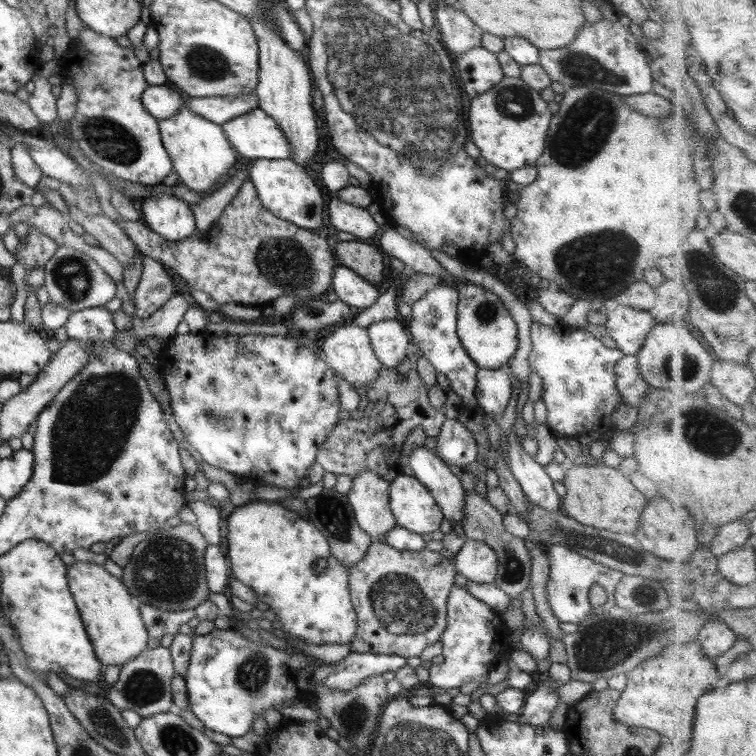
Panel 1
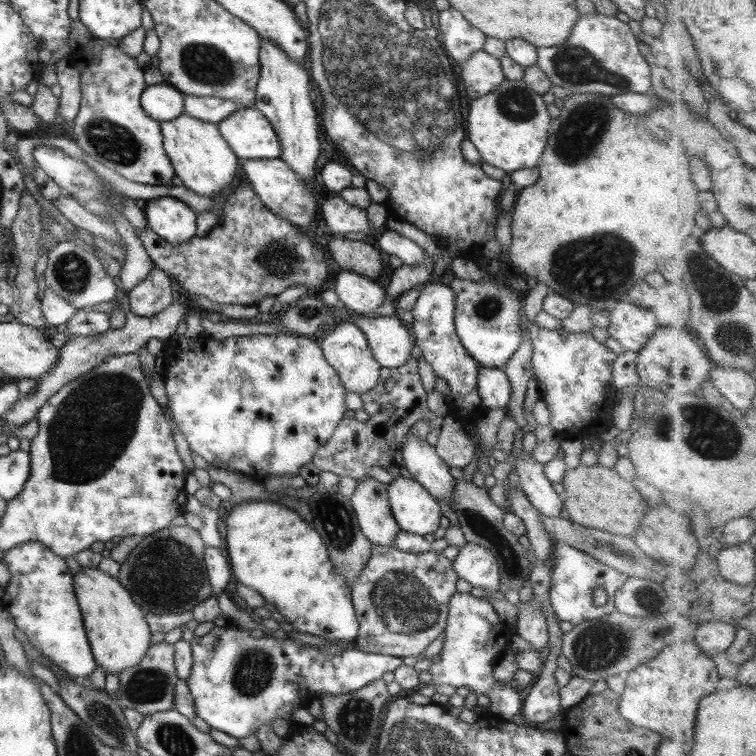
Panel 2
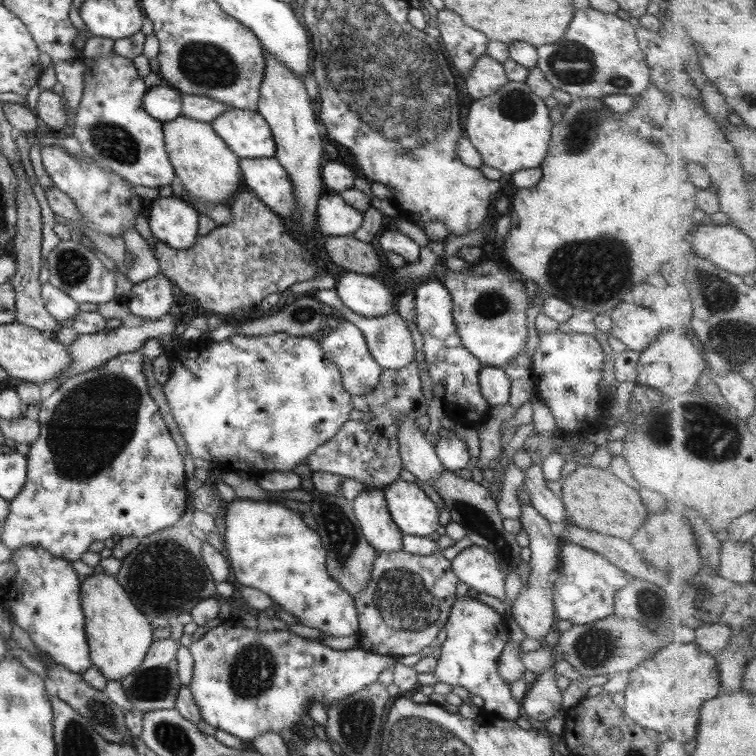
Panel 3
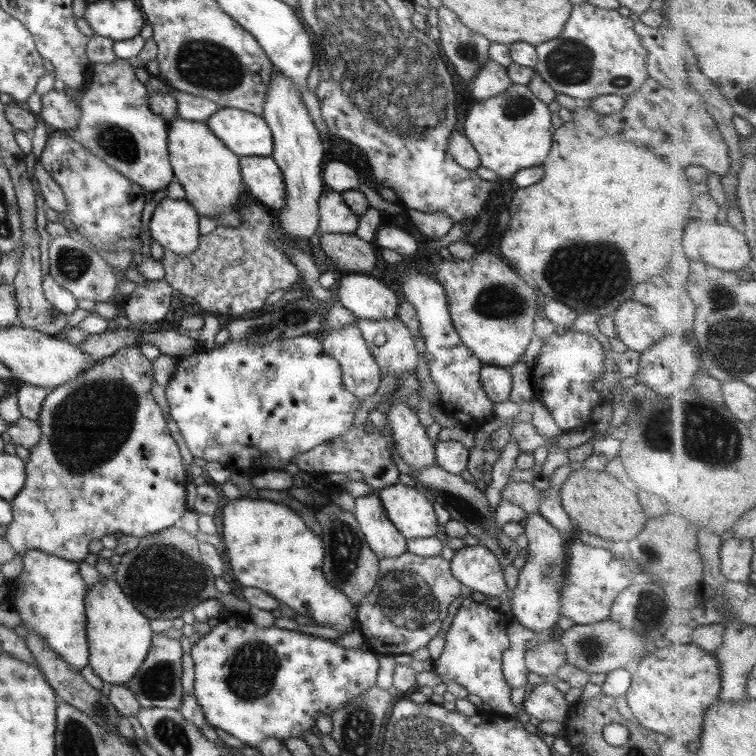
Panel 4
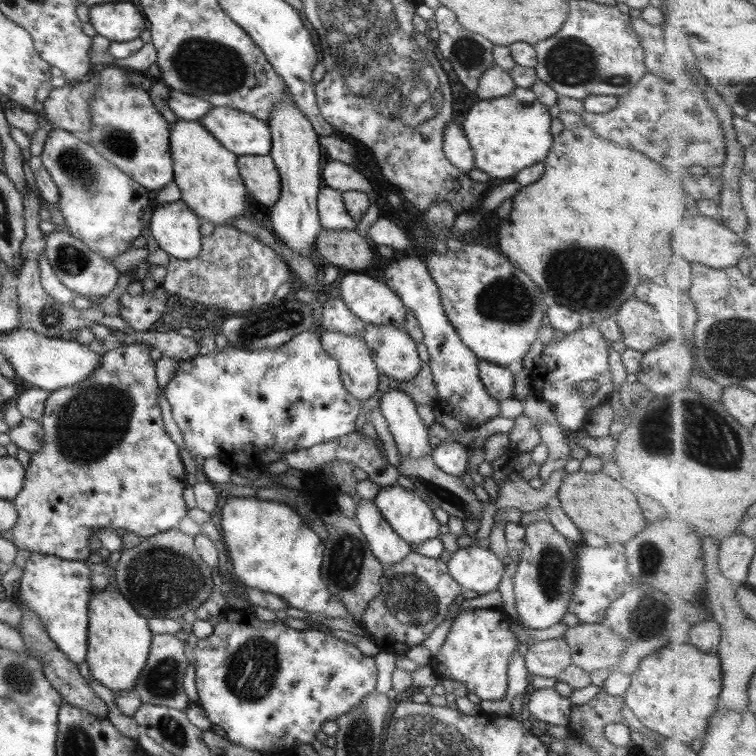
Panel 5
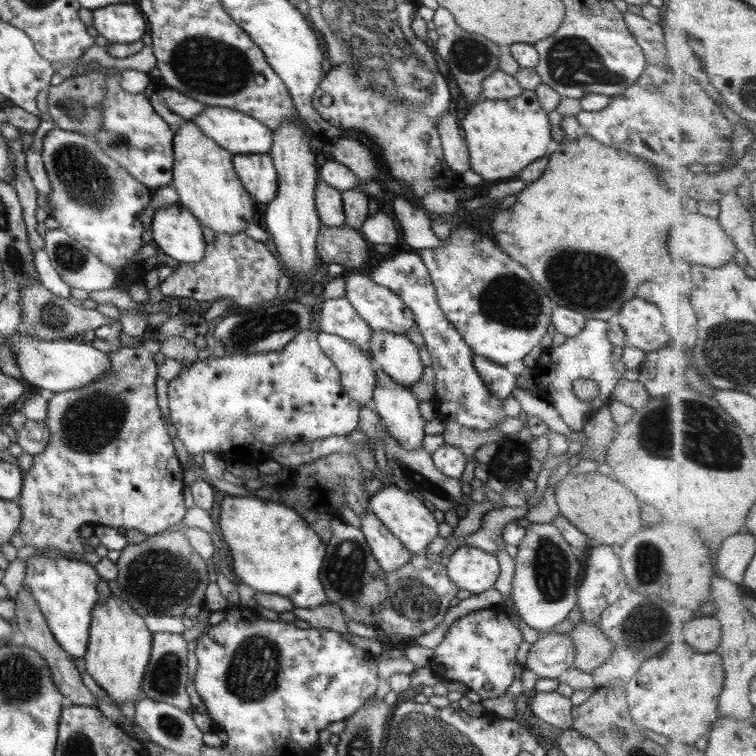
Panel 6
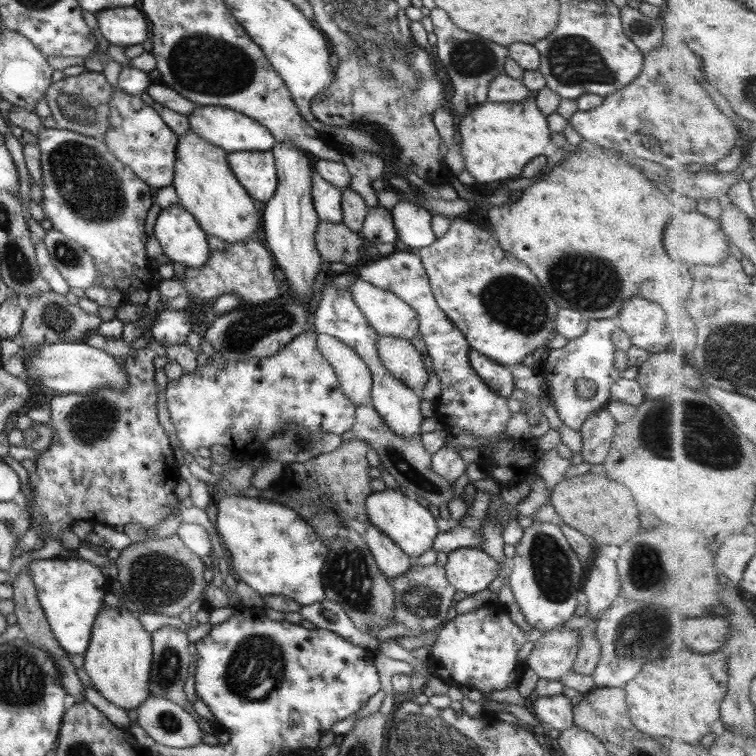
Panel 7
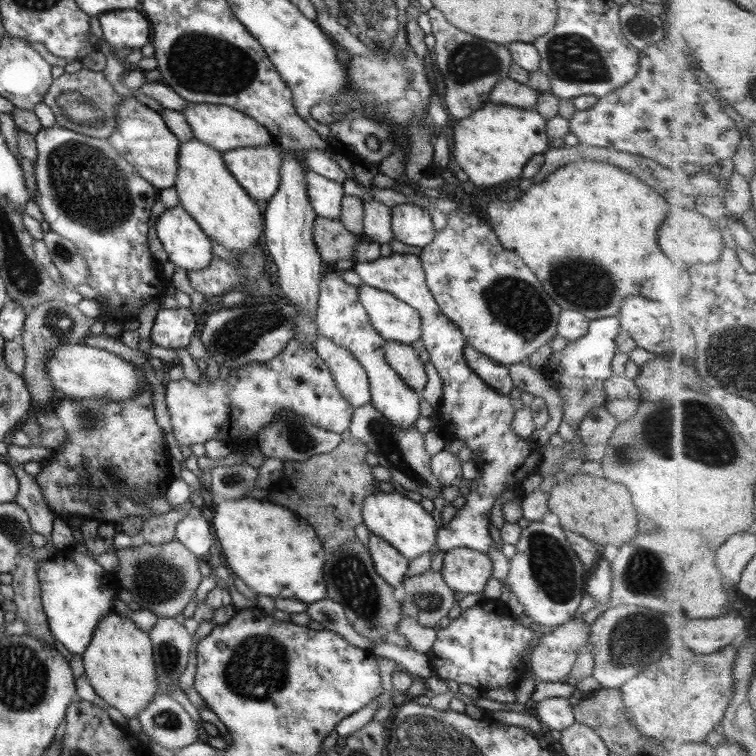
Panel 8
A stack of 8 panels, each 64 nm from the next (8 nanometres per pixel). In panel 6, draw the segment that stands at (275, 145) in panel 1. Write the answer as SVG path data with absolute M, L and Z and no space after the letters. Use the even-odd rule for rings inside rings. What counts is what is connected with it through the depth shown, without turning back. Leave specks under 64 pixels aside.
M203 107L190 120L207 139L218 144L223 150L234 154L265 154L269 152L272 132L251 116L225 107Z

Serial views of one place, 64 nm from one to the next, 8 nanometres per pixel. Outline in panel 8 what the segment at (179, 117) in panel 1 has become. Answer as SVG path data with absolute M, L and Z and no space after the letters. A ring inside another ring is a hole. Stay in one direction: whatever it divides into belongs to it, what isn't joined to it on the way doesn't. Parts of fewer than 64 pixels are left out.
M195 138L185 141L179 147L177 166L173 188L178 194L179 206L191 216L211 242L237 255L260 243L263 228L261 212L255 205L255 200L237 184L225 168L218 150Z

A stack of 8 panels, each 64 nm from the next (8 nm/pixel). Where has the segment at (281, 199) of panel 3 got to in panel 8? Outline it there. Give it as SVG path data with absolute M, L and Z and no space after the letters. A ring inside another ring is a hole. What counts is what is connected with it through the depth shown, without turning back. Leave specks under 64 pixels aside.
M271 144L234 148L222 152L221 160L237 184L255 201L268 201L275 194L281 159Z

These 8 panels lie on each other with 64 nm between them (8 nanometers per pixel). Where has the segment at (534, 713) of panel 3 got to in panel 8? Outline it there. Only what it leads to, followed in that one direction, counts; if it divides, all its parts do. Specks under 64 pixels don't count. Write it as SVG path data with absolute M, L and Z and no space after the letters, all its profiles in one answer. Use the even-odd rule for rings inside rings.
M548 698L535 703L535 716L554 734L574 721L572 704L565 698Z

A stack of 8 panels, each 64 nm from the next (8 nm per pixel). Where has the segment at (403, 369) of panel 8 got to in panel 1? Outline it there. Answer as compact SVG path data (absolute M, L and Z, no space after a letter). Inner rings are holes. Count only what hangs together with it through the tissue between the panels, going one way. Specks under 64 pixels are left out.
M380 320L364 329L367 330L371 349L381 367L394 368L405 359L410 346L407 334L399 321Z

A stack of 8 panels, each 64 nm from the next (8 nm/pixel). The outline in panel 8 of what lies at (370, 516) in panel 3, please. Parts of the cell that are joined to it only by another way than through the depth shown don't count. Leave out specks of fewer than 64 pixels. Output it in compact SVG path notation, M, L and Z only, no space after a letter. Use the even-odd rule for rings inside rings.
M369 533L366 549L375 572L398 593L405 577L408 560L403 558L390 544L374 534Z

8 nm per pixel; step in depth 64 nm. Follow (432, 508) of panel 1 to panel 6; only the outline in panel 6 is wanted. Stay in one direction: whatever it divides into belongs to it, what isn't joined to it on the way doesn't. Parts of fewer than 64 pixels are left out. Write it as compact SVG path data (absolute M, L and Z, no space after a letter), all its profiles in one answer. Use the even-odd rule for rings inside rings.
M386 485L368 497L368 511L407 549L410 555L425 554L430 542L437 536L437 522L432 511L416 496Z

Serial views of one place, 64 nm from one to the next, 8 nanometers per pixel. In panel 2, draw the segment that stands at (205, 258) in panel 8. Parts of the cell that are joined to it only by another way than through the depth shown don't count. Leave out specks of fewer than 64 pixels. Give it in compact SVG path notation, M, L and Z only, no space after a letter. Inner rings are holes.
M170 196L155 197L140 204L146 226L169 244L185 244L196 235L196 213Z

